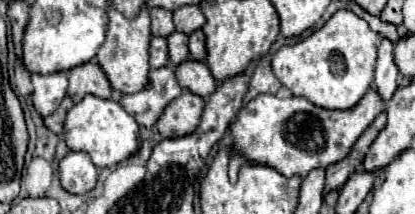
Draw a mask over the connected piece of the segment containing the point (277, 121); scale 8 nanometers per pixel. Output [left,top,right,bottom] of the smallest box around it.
[229,88,383,182]

